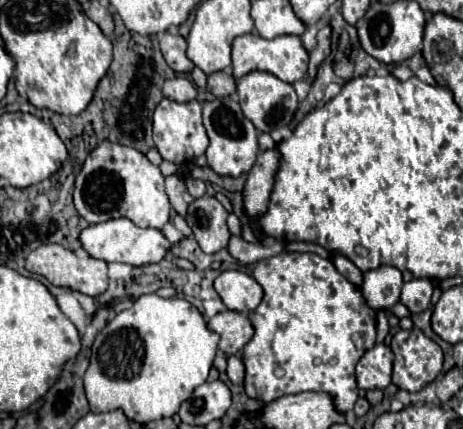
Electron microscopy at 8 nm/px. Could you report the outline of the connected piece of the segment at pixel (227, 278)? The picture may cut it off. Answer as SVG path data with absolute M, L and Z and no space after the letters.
M240 270L222 272L214 280L214 288L222 302L226 304L226 308L236 310L240 314L248 314L250 310L254 310L264 294L260 284Z

